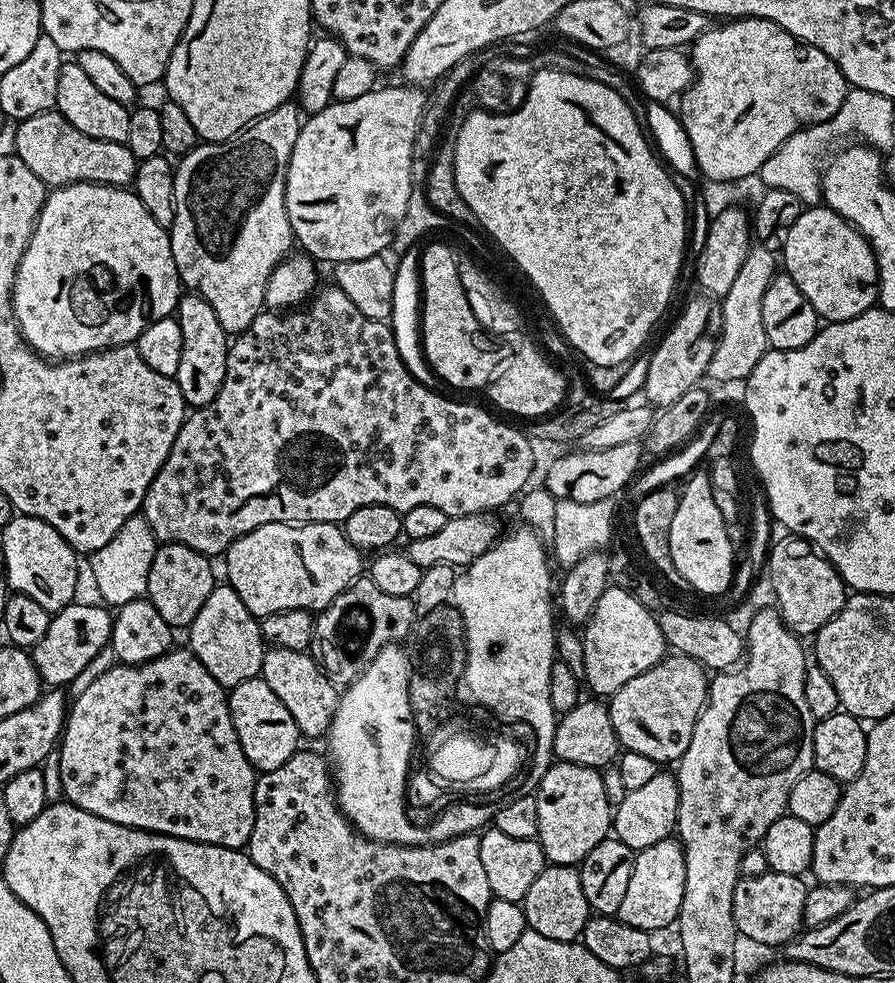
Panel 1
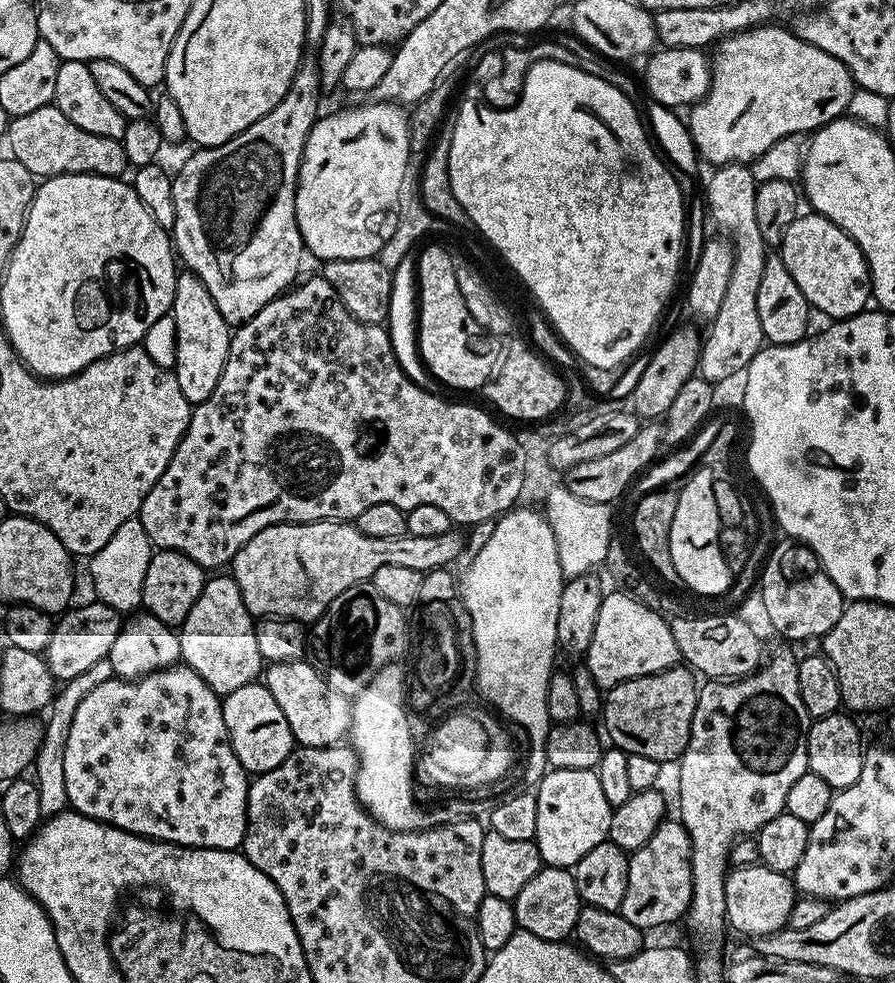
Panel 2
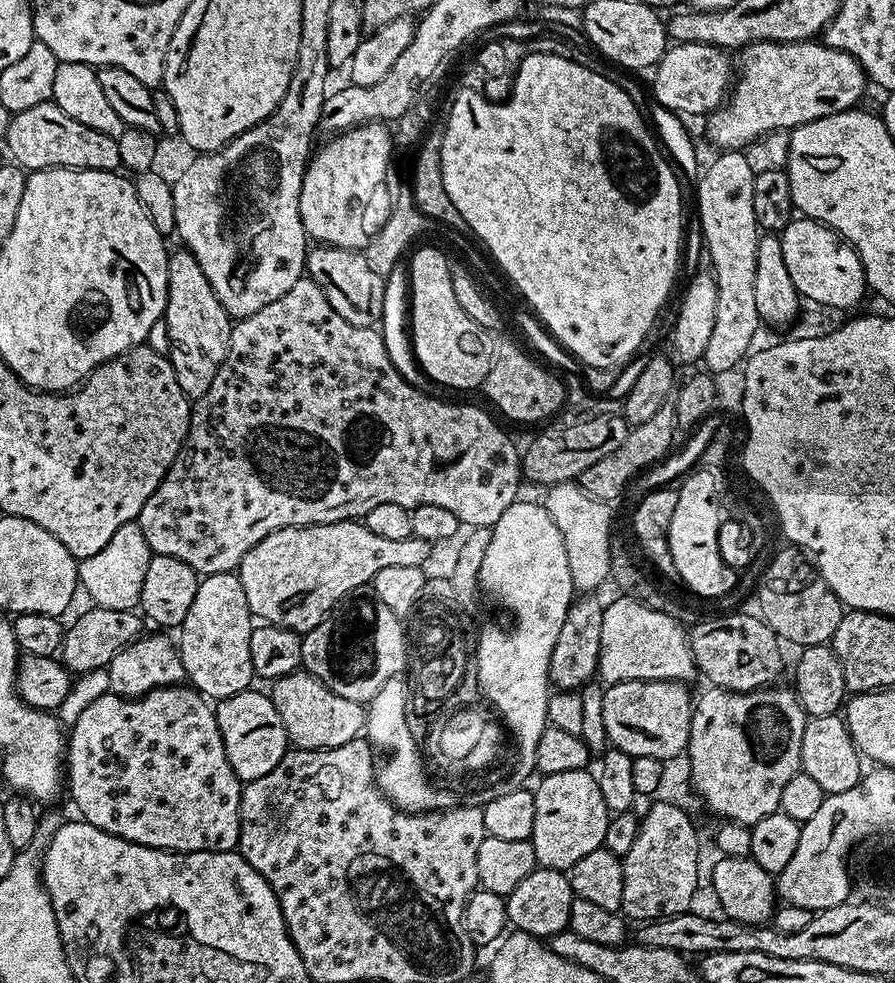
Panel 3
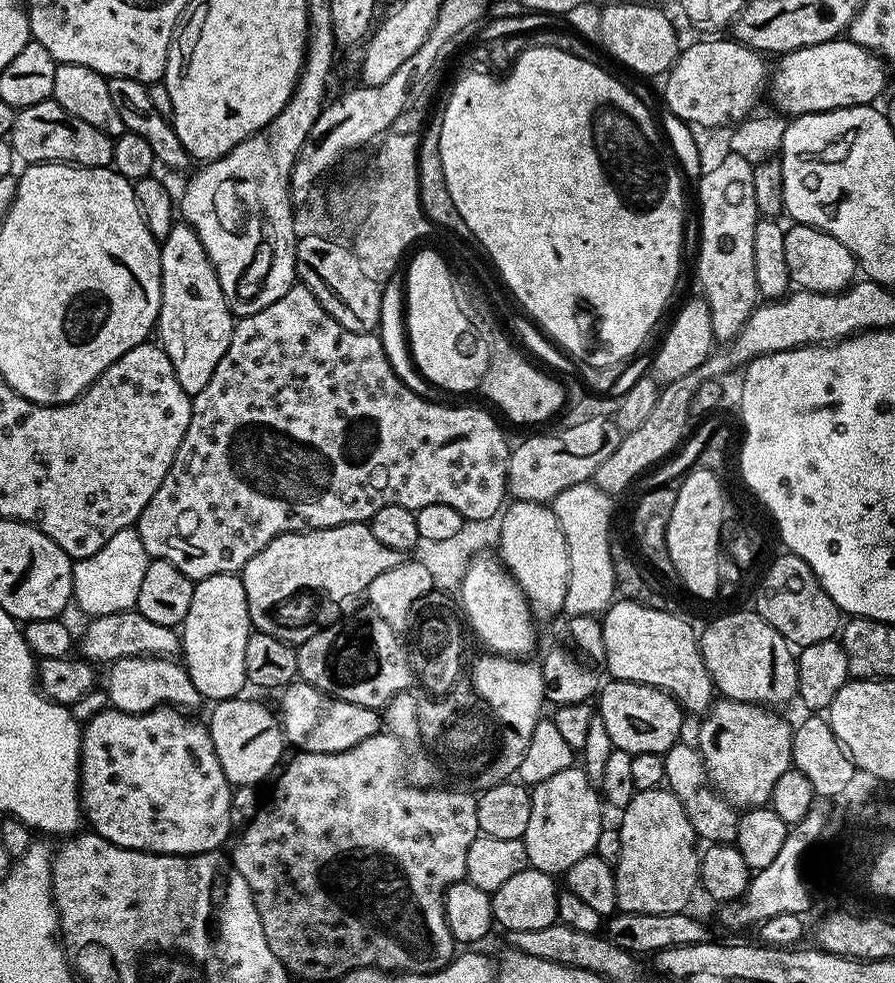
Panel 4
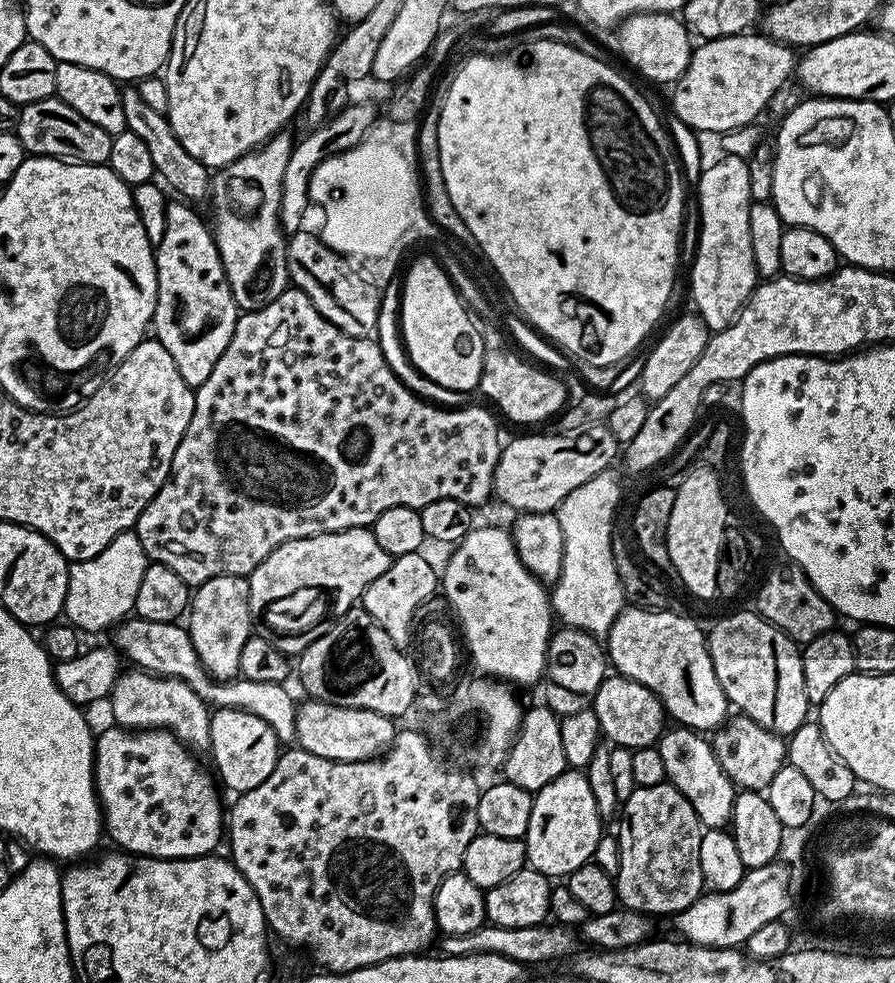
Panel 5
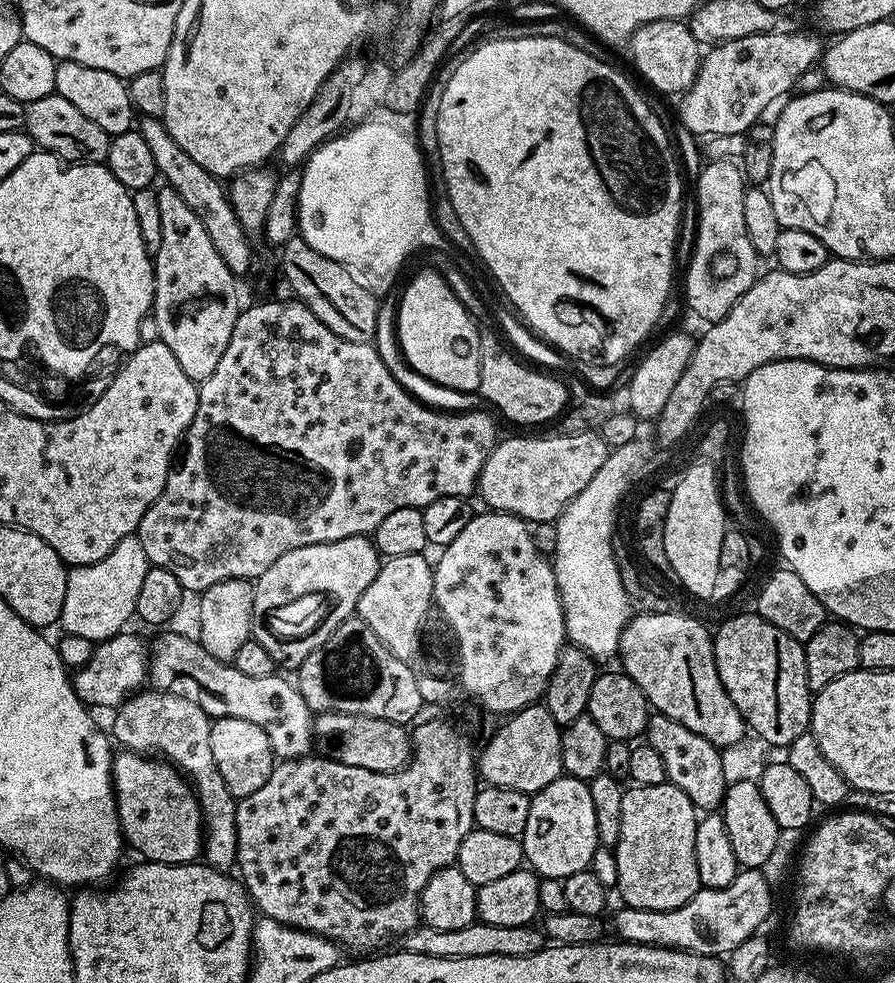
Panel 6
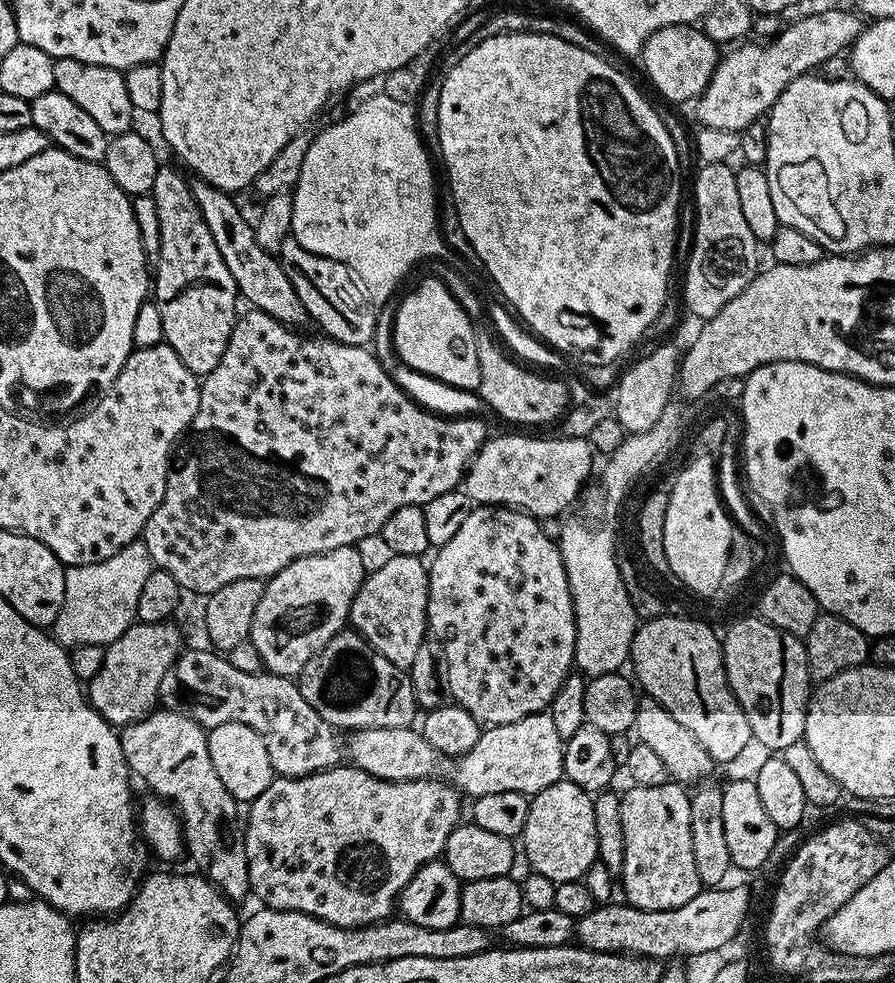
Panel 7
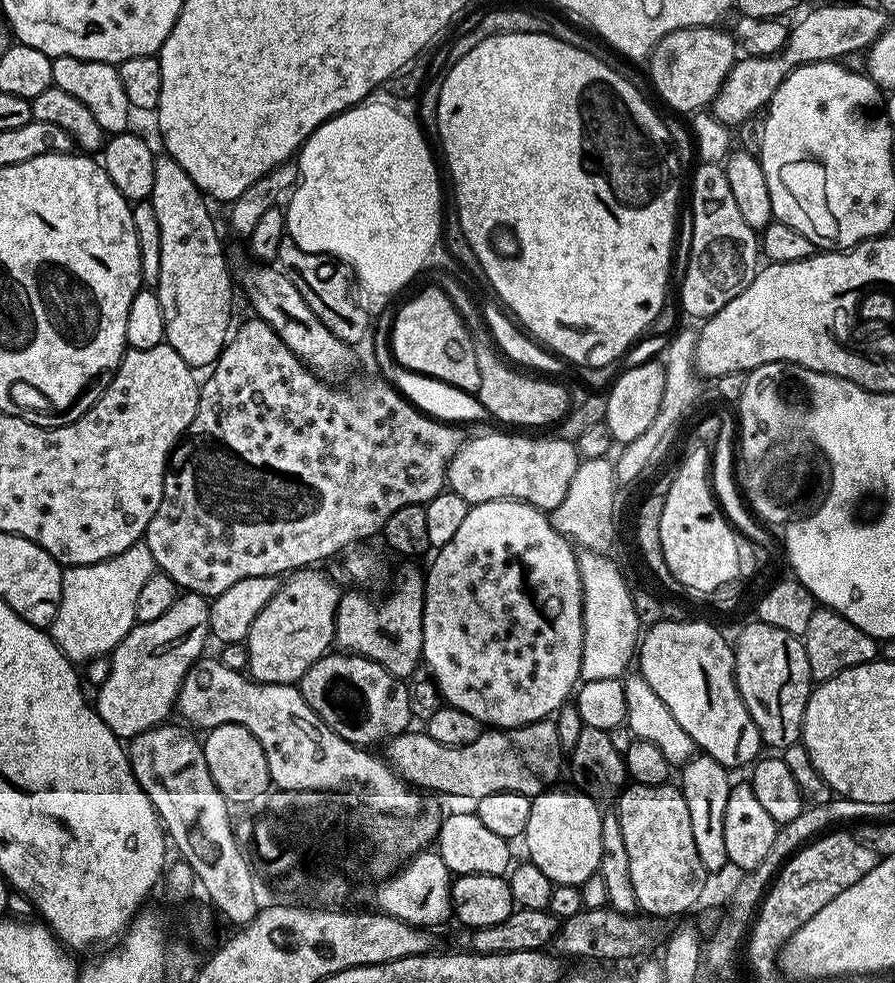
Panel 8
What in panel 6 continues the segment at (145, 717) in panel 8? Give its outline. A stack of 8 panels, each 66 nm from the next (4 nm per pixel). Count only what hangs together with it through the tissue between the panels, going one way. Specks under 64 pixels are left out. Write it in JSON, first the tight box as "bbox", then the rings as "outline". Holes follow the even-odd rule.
{"bbox":[72,630,150,710],"outline":[[[125,630],[111,640],[101,640],[93,647],[90,662],[72,676],[72,685],[85,706],[89,709],[109,708],[115,710],[125,700],[136,695],[148,680],[148,657],[150,648],[143,644],[132,630]]]}

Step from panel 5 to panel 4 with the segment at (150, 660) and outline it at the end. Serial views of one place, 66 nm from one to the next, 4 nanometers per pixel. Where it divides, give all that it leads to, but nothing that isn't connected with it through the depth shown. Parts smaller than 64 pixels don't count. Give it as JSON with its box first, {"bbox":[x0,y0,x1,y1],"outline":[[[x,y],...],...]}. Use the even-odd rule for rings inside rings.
{"bbox":[78,610,182,666],"outline":[[[135,610],[94,616],[87,623],[84,633],[81,636],[79,633],[78,636],[78,652],[80,648],[79,655],[83,659],[95,662],[97,665],[101,664],[100,666],[107,666],[113,660],[131,656],[172,658],[182,648],[177,629],[158,626],[158,622],[150,622],[150,618],[142,618],[142,614]]]}

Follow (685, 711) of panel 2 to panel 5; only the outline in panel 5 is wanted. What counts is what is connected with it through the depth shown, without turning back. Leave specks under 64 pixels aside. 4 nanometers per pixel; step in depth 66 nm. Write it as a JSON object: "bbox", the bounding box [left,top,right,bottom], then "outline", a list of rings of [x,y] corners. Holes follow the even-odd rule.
{"bbox":[594,674,666,750],"outline":[[[619,674],[604,677],[604,681],[598,686],[594,707],[603,739],[618,748],[635,750],[653,747],[666,730],[666,713],[660,699],[646,686]]]}

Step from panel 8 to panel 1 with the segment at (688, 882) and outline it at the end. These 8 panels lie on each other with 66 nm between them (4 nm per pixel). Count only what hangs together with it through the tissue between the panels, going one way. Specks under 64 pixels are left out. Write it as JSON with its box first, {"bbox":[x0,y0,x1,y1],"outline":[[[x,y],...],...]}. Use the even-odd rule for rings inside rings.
{"bbox":[616,838,686,934],"outline":[[[669,838],[662,842],[654,842],[654,846],[646,846],[636,852],[634,874],[630,874],[630,882],[626,885],[626,895],[622,897],[622,906],[618,906],[616,916],[626,926],[638,926],[638,930],[646,930],[656,934],[659,928],[668,928],[680,918],[682,894],[686,890],[686,864],[684,847],[679,839]]]}

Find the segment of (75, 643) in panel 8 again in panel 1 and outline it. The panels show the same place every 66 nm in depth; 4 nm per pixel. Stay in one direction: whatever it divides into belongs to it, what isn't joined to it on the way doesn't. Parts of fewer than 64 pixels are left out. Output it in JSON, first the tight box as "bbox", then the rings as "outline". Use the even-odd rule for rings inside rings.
{"bbox":[91,514,158,606],"outline":[[[137,514],[126,518],[118,534],[114,534],[114,538],[110,538],[110,542],[102,546],[102,550],[91,553],[92,580],[100,591],[99,599],[105,605],[119,606],[147,597],[150,562],[154,562],[157,547],[158,541],[154,530],[150,522],[146,522],[144,515]]]}

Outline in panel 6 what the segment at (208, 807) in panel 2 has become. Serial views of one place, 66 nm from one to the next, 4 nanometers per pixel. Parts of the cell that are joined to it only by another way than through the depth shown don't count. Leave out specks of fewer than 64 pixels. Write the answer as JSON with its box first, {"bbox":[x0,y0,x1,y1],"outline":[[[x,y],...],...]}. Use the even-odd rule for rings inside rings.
{"bbox":[112,750,204,864],"outline":[[[120,750],[112,758],[112,793],[116,796],[116,809],[120,819],[120,832],[124,836],[124,843],[129,849],[141,852],[145,861],[154,864],[191,864],[201,855],[204,846],[204,815],[200,813],[200,801],[197,800],[191,784],[171,764],[159,759],[139,756],[137,752]]]}

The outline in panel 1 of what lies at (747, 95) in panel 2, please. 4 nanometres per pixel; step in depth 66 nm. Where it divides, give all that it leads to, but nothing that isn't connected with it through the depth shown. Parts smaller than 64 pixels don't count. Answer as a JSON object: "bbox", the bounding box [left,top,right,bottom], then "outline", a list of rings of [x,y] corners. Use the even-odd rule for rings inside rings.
{"bbox":[678,18,850,180],"outline":[[[732,18],[727,22],[717,24],[720,24],[717,28],[715,26],[705,28],[702,35],[690,46],[694,79],[692,85],[684,91],[684,95],[679,97],[680,110],[678,109],[678,117],[686,130],[687,137],[690,138],[690,146],[693,147],[694,158],[701,177],[709,176],[712,180],[744,180],[747,176],[755,177],[761,166],[766,162],[766,158],[770,158],[770,154],[774,154],[778,150],[778,146],[782,146],[782,142],[786,142],[786,138],[794,135],[799,128],[822,124],[834,114],[838,114],[850,85],[838,70],[835,62],[826,58],[826,54],[822,54],[822,50],[818,50],[809,44],[800,43],[799,40],[795,40],[789,32],[782,30],[774,22],[751,18]]]}

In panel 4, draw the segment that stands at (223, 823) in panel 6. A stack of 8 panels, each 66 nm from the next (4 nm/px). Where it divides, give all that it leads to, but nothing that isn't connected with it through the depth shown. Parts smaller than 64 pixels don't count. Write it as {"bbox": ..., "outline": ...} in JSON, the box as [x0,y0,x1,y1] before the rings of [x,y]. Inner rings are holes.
{"bbox":[106,656,202,714],"outline":[[[131,656],[113,660],[111,664],[107,665],[106,672],[108,672],[107,703],[119,712],[138,714],[165,706],[192,710],[188,708],[196,708],[202,704],[200,691],[194,686],[187,668],[175,659]]]}

